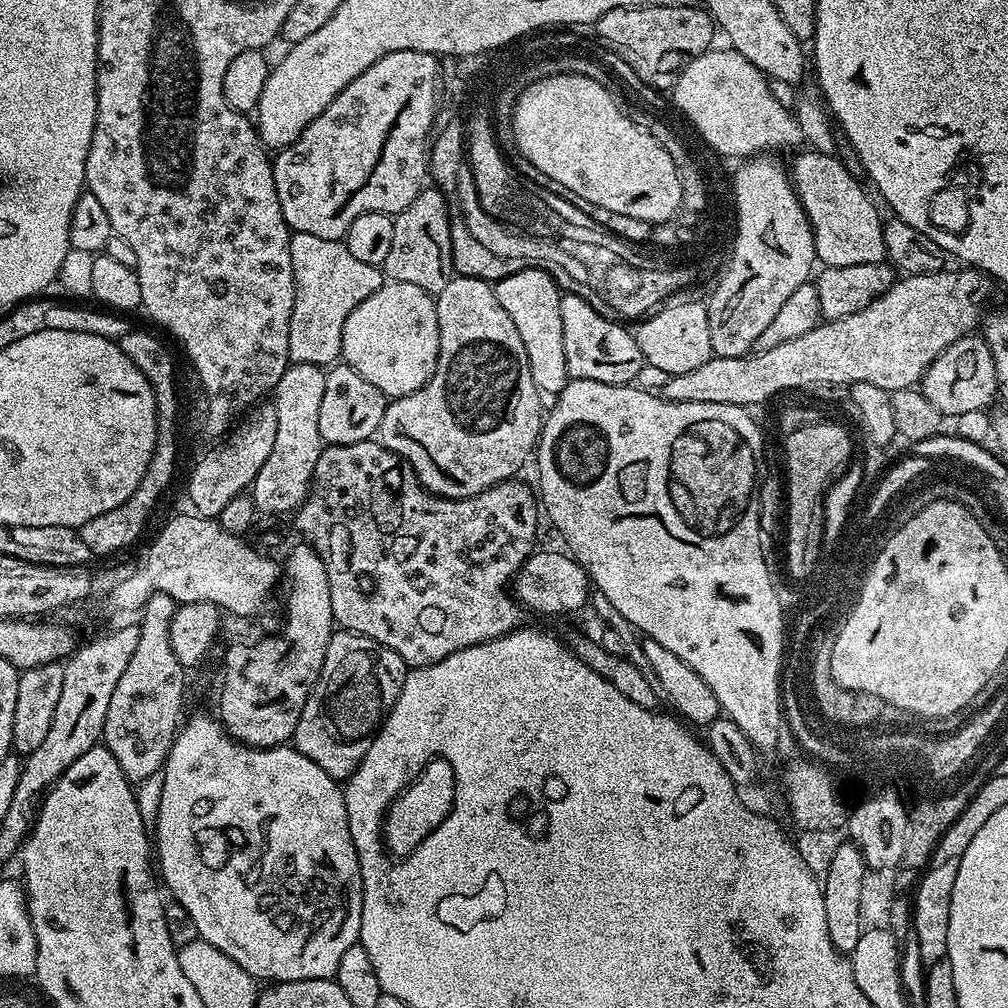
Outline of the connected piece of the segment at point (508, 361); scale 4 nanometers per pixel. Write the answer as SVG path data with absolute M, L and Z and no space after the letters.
M459 274L453 275L446 290L439 292L435 301L438 314L438 362L434 374L414 394L395 397L389 403L387 410L382 414L378 439L384 447L399 456L405 465L415 472L423 488L433 492L435 496L445 496L447 500L461 500L485 492L487 488L501 484L504 480L513 479L522 462L535 453L542 427L542 408L540 412L542 394L534 386L534 378L530 374L530 358L526 358L526 346L522 346L522 338L514 327L514 322L510 322L510 314L502 310L502 305L498 303L496 297L495 287L489 281Z

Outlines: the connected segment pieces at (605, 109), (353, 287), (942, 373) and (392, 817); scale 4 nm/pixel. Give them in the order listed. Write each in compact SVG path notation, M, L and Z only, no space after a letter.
M556 72L553 76L545 74L533 80L515 97L511 112L515 151L534 162L534 166L538 166L542 174L554 178L554 182L562 182L562 186L586 198L586 202L594 202L594 206L602 210L650 224L671 221L676 216L675 212L681 211L682 186L679 185L674 162L655 141L651 131L644 129L643 132L594 77L579 76L576 72Z
M292 232L290 262L296 293L294 310L290 314L289 361L331 366L341 359L346 318L386 283L386 277L377 265L354 258L344 240L317 238L314 234Z
M969 334L958 338L926 370L922 390L931 405L936 406L942 415L958 415L970 410L982 411L989 407L991 400L997 399L996 371L990 346L986 346L983 335Z
M436 757L424 767L416 779L388 808L382 839L391 855L403 858L412 853L446 819L452 809L455 793L456 779L453 767L445 759Z

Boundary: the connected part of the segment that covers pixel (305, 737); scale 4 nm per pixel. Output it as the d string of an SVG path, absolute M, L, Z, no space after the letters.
M333 631L330 646L326 646L326 658L322 662L320 677L308 696L302 718L298 718L291 743L299 752L306 754L306 758L318 762L318 766L322 766L322 770L326 770L330 778L337 782L347 781L354 770L358 770L362 758L366 758L366 750L370 750L370 742L384 723L384 717L388 715L394 702L398 702L405 675L404 660L398 658L394 650L382 646L382 642L374 642L374 638L359 636L357 632Z

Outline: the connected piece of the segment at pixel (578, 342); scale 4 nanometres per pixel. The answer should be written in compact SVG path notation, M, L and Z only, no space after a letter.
M564 294L560 297L562 306L562 347L566 350L566 370L574 380L590 382L606 382L607 384L632 384L638 370L644 365L642 350L638 350L638 342L631 331L628 332L620 324L615 324L612 316L603 316L580 296Z

